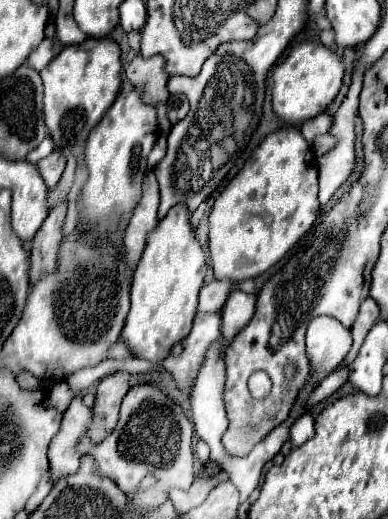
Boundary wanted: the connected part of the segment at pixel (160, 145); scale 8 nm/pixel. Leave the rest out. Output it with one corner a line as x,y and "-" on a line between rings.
159,136
149,154
149,168
155,168
159,164
159,160
165,156
165,152
167,152
167,136

